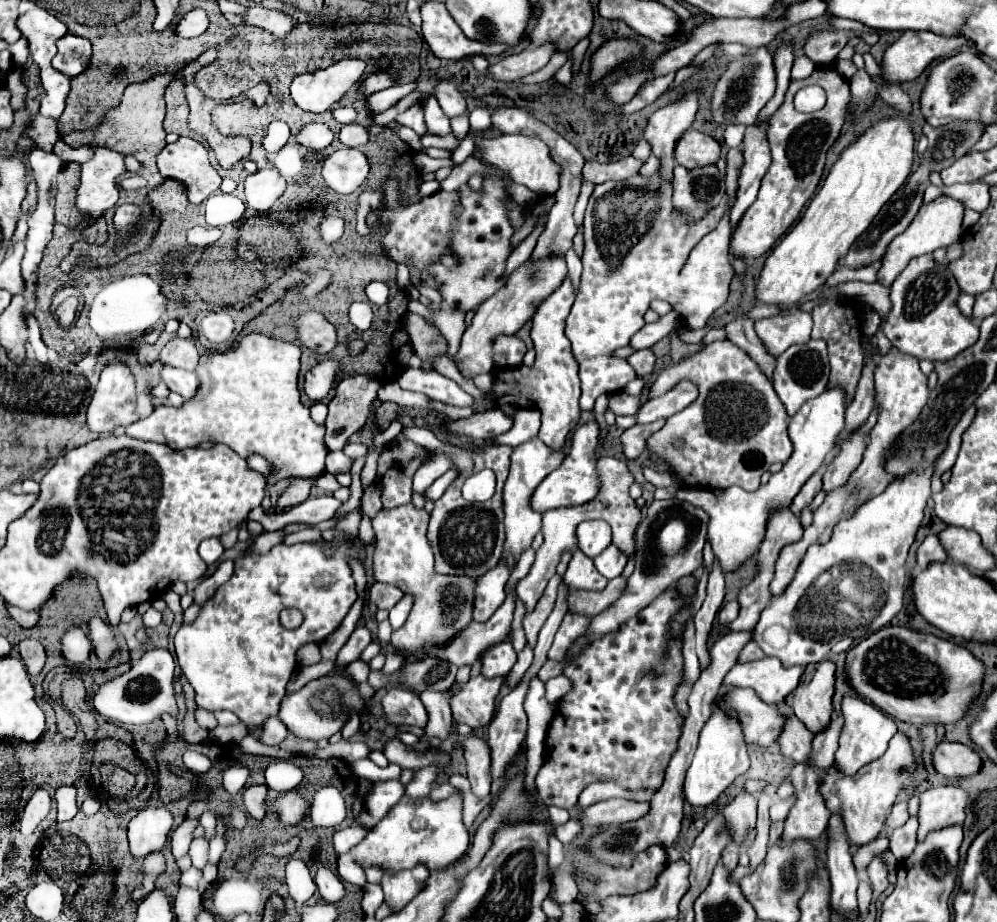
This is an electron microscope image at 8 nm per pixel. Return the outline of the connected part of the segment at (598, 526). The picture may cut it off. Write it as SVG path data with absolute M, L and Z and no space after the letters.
M604 520L582 522L576 534L578 534L578 548L588 558L596 558L604 548L610 546L610 526Z

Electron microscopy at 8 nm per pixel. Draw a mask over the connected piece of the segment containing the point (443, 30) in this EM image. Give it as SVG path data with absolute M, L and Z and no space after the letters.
M420 2L422 12L422 36L430 50L440 58L464 58L472 54L502 54L506 44L484 44L470 40L462 34L460 26L450 18L448 10L440 2Z

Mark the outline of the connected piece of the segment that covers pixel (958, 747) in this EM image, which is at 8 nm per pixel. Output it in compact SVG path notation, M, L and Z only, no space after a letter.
M940 742L932 752L932 762L936 772L948 778L972 776L980 770L980 756L972 748L956 742Z

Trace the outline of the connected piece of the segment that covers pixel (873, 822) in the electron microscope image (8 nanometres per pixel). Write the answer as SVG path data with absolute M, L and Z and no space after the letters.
M898 732L890 740L886 754L866 764L862 770L858 770L856 776L840 776L836 766L828 770L824 784L822 784L822 796L826 798L828 806L834 812L842 814L852 848L860 848L880 836L880 832L884 830L884 822L890 814L890 808L896 800L896 794L904 786L904 778L912 776L912 772L914 772L914 754L908 744L908 738L902 732Z

